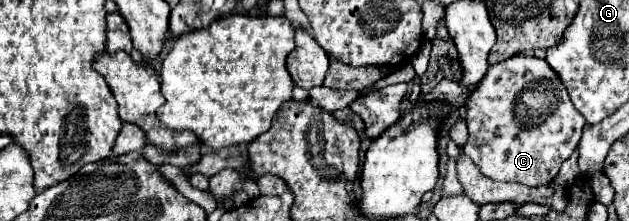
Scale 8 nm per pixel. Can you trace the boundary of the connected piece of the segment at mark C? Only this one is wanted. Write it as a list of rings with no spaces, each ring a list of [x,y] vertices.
[[[514,55],[498,65],[490,65],[482,83],[468,97],[464,107],[468,113],[470,139],[464,147],[464,155],[474,161],[484,177],[528,187],[548,185],[558,175],[560,165],[574,153],[586,121],[576,113],[568,95],[556,95],[558,101],[548,109],[544,121],[526,125],[524,119],[516,117],[516,103],[522,93],[540,81],[544,81],[544,59]]]

